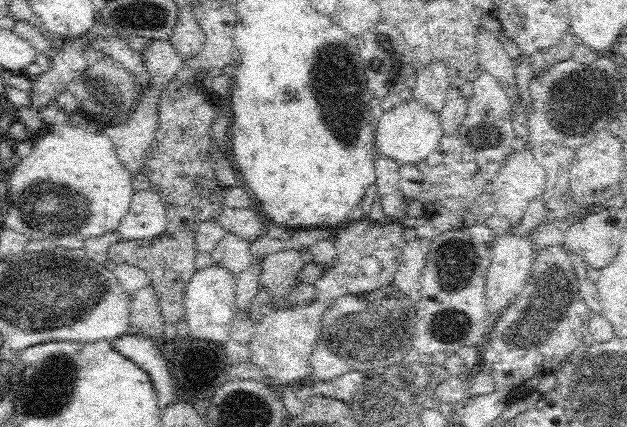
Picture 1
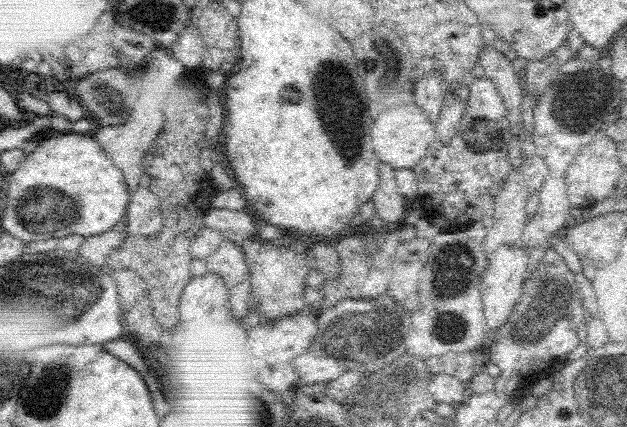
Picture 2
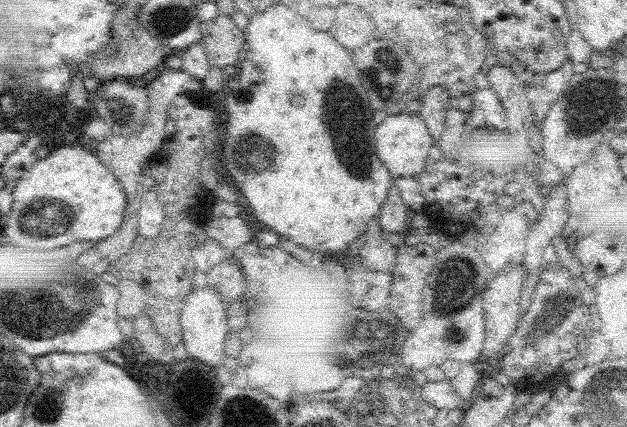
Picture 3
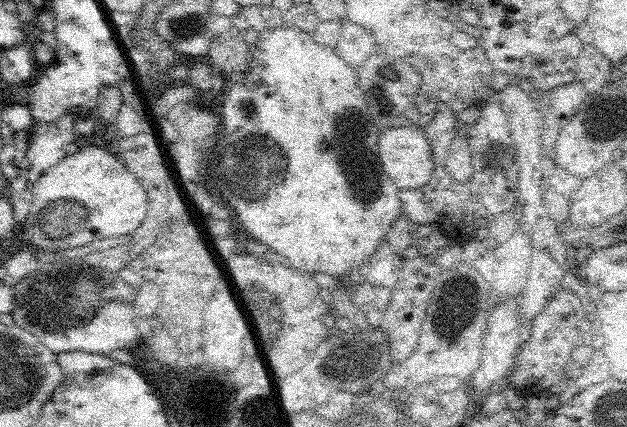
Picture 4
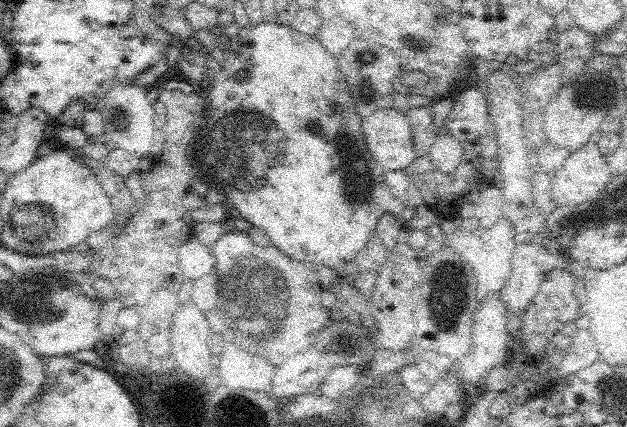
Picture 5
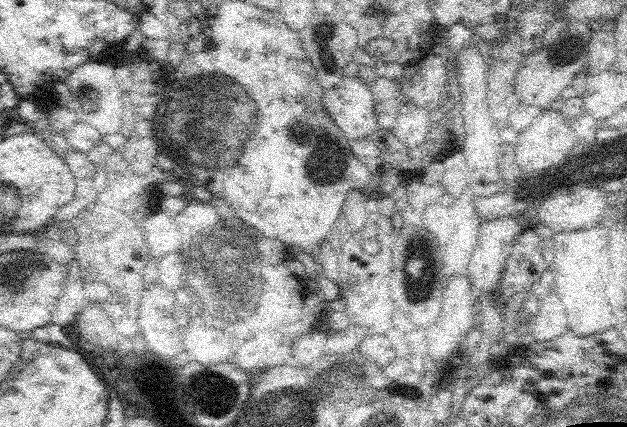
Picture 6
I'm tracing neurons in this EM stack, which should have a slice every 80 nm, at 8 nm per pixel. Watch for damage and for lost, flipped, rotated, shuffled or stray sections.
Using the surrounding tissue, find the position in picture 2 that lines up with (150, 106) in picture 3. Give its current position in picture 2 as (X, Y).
(144, 100)

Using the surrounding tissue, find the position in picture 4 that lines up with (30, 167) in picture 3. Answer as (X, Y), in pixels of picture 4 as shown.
(53, 162)

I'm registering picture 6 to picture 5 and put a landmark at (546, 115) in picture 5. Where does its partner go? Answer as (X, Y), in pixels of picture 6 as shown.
(512, 79)

